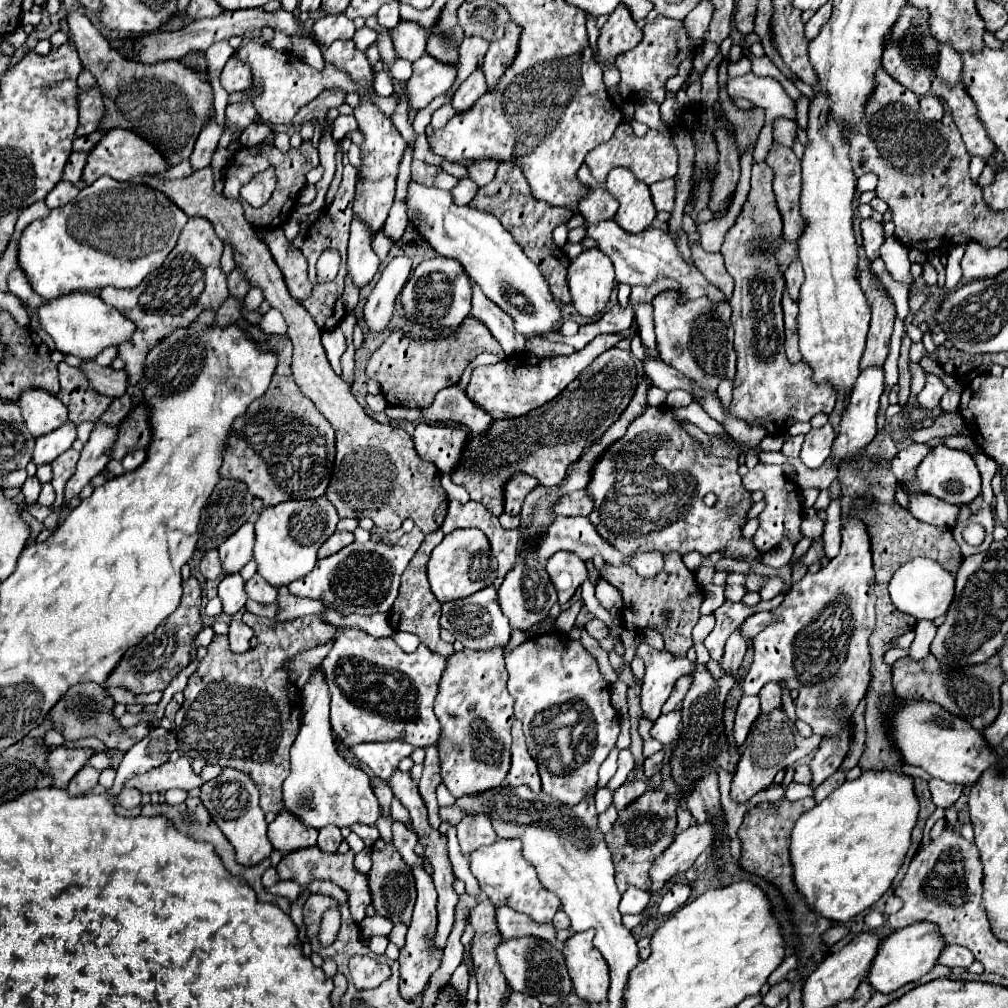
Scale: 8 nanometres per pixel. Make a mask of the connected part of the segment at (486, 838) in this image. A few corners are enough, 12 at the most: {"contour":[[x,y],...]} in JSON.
{"contour":[[467,814],[457,824],[461,852],[467,858],[497,834],[487,816]]}

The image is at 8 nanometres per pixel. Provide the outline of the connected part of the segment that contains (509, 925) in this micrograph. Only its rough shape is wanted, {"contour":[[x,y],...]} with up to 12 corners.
{"contour":[[499,906],[495,922],[503,938],[539,936],[555,942],[555,928]]}

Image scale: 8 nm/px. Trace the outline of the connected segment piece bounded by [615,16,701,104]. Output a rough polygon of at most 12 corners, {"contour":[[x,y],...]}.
{"contour":[[657,16],[619,54],[621,98],[661,104],[665,80],[701,44]]}

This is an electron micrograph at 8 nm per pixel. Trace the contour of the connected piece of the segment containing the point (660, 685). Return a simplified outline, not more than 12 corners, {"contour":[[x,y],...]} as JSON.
{"contour":[[703,643],[694,645],[696,661],[639,644],[647,668],[641,708],[659,718],[677,678],[710,660]]}

